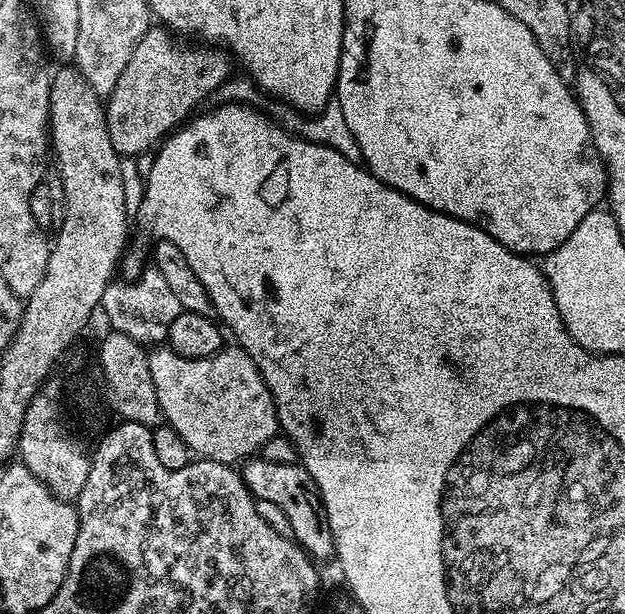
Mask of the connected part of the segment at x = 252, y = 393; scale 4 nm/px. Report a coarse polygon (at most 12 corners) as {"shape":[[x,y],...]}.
{"shape":[[239,347],[148,353],[163,420],[197,458],[240,463],[278,433]]}

